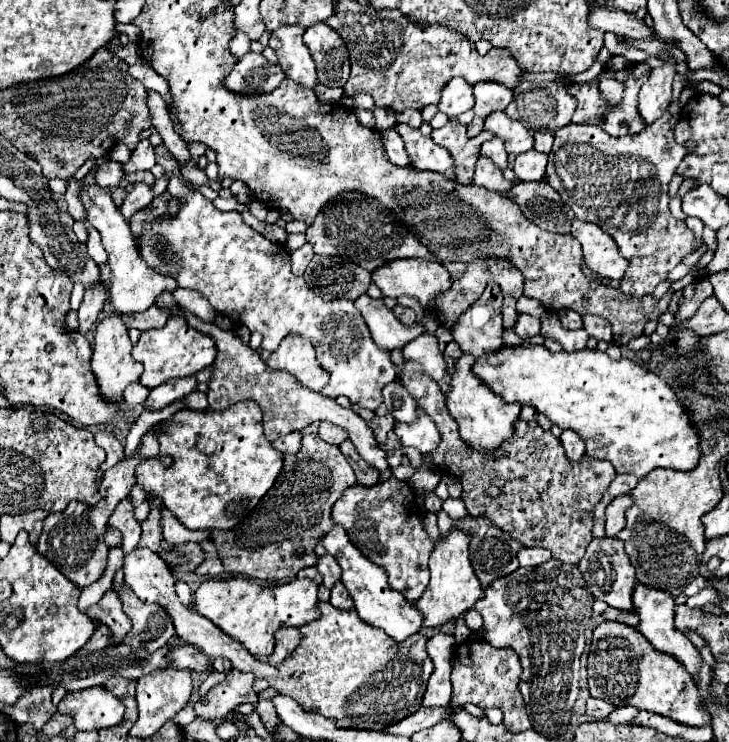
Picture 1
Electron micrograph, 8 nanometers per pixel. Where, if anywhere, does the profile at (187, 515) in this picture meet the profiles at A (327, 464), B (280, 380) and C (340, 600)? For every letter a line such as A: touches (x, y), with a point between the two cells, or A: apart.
A: touches (256, 503)
B: touches (256, 404)
C: apart

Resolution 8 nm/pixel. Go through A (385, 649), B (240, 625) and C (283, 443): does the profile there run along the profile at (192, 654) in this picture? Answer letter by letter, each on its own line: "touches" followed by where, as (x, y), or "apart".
A: touches (196, 648)
B: apart
C: apart

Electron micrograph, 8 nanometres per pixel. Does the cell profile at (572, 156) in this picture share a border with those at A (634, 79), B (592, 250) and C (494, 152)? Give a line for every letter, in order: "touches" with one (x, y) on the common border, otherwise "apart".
A: touches (606, 131)
B: touches (612, 240)
C: apart

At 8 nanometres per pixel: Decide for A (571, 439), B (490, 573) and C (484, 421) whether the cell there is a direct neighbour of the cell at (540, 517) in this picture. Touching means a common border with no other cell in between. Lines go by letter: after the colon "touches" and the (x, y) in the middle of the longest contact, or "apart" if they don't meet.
A: touches (567, 456)
B: touches (506, 532)
C: touches (464, 440)

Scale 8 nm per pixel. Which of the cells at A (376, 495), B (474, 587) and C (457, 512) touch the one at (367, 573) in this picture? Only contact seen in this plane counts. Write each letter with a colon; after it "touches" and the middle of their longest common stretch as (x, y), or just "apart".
A: touches (374, 564)
B: touches (420, 614)
C: apart

